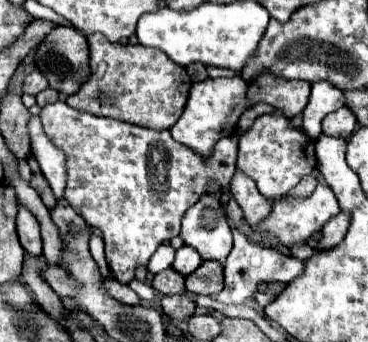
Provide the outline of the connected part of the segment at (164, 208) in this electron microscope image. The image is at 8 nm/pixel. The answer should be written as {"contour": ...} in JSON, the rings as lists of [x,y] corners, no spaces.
{"contour":[[[62,101],[46,105],[40,113],[40,119],[46,135],[66,153],[68,185],[64,197],[90,227],[100,229],[102,239],[106,243],[106,261],[110,273],[120,283],[130,283],[136,275],[136,269],[146,267],[152,253],[162,243],[168,243],[180,233],[182,215],[208,191],[208,179],[216,179],[220,187],[224,187],[230,183],[236,171],[238,135],[220,139],[214,147],[214,155],[202,159],[182,143],[174,141],[170,131],[150,131],[116,119],[96,117],[90,113],[76,111]]]}

